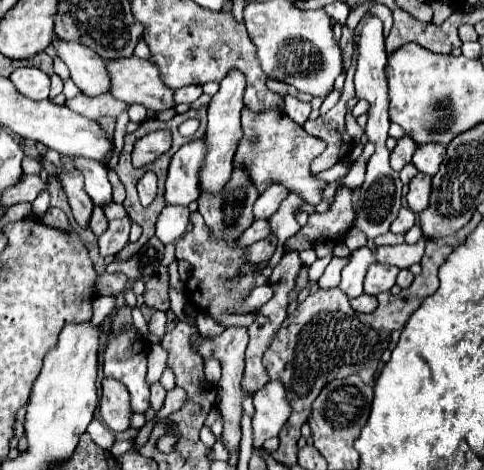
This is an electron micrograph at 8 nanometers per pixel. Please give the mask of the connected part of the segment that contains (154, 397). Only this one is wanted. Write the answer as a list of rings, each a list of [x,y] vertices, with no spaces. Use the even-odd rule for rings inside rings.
[[[157,381],[157,383],[153,383],[151,385],[151,407],[155,409],[155,411],[159,411],[161,407],[163,407],[163,401],[165,401],[165,389],[163,389],[163,385]]]

